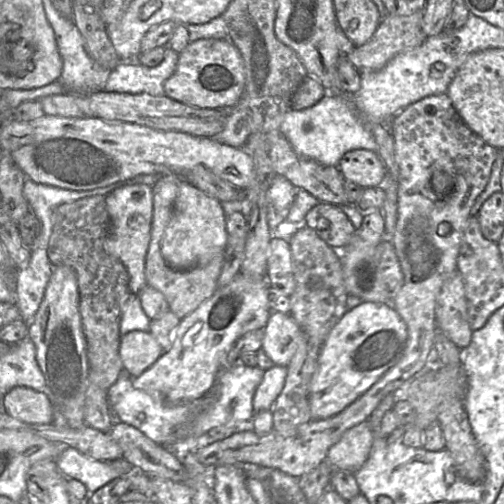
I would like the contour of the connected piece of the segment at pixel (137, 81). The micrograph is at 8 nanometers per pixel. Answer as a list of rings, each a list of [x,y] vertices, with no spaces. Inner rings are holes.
[[[166,47],[163,60],[155,67],[137,62],[121,61],[110,71],[104,91],[165,96],[164,82],[175,72],[179,53]]]

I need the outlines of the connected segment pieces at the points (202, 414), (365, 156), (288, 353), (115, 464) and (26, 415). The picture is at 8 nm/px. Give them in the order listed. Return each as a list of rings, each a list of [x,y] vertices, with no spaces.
[[[234,366],[217,380],[214,393],[179,404],[166,404],[133,388],[131,378],[120,372],[120,384],[111,391],[111,413],[116,416],[115,422],[137,428],[160,445],[170,444],[178,438],[202,435],[209,436],[210,444],[243,430],[253,430],[253,397],[263,375],[264,371],[257,366]]]
[[[363,149],[348,151],[337,167],[345,181],[362,188],[383,187],[386,168],[377,152]]]
[[[271,312],[263,330],[261,350],[274,365],[287,367],[303,337],[300,327],[289,314]]]
[[[71,447],[63,450],[57,459],[57,466],[64,476],[82,482],[90,493],[126,474],[133,467],[123,458],[95,460]]]
[[[16,386],[2,398],[3,411],[9,416],[30,424],[53,422],[54,405],[49,397],[32,388]]]

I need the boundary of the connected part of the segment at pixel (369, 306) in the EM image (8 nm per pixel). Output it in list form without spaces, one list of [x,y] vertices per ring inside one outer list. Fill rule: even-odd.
[[[363,302],[347,311],[330,331],[318,356],[309,391],[312,420],[337,415],[369,390],[398,363],[407,339],[406,324],[391,304]]]

